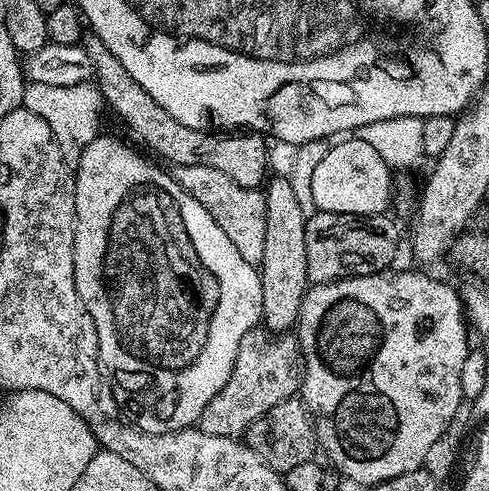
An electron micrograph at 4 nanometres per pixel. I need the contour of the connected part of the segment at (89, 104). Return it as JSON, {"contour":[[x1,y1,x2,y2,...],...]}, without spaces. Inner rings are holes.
{"contour":[[92,81,70,86,29,82,23,92,21,106,35,112,35,116,43,116,43,120,47,120,47,128,51,128,59,144,59,152,63,152,63,160,71,168,76,167,87,144,91,144,99,136,97,124,101,120,103,103,101,94]]}

